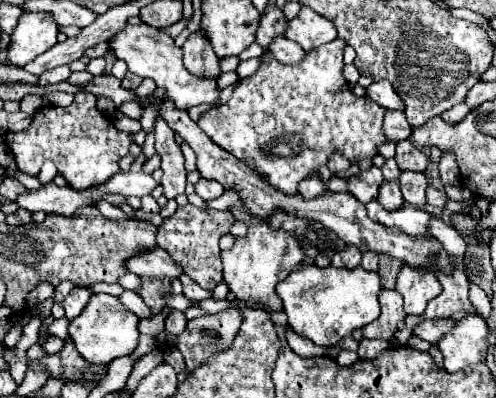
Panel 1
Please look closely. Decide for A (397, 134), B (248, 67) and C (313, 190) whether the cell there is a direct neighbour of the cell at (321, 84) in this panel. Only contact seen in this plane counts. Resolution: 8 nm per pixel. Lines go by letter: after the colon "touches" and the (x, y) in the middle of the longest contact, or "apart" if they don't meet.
A: touches (383, 126)
B: touches (254, 71)
C: touches (304, 179)

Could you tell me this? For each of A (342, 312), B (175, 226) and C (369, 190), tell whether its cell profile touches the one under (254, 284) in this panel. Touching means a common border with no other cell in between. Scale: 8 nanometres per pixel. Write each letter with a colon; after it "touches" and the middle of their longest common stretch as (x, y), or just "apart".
A: touches (280, 281)
B: touches (220, 265)
C: apart

